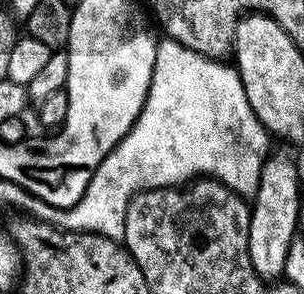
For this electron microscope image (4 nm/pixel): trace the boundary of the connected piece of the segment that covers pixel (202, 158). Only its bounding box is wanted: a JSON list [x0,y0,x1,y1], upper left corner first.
[55,37,271,240]

